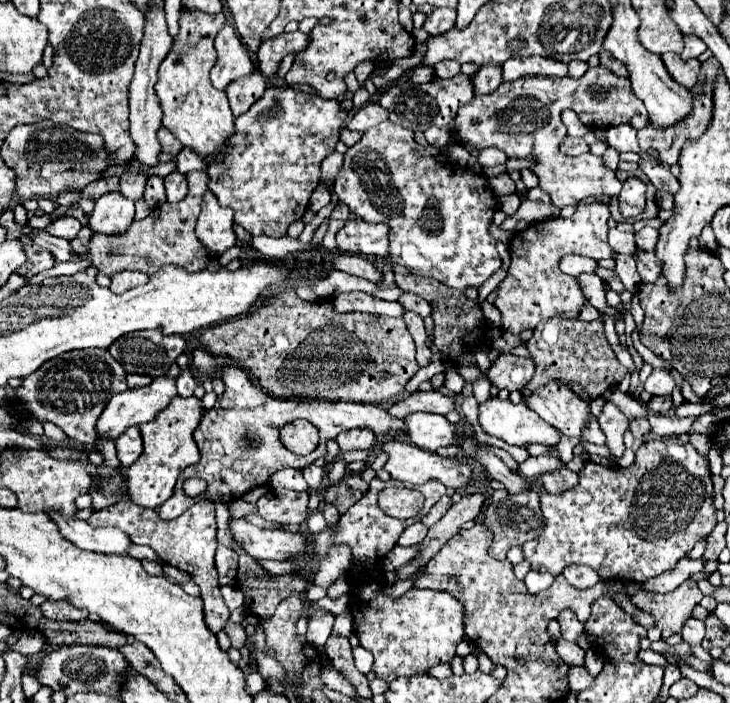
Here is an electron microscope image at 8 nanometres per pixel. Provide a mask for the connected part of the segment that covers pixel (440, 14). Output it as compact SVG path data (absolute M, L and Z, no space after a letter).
M442 7L442 9L434 9L426 21L424 21L424 29L428 35L444 35L446 31L450 31L456 23L456 11Z

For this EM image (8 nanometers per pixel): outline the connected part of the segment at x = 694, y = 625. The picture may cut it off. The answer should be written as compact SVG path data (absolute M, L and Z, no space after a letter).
M690 617L684 627L682 627L682 639L688 643L688 645L698 645L702 639L704 639L704 621L698 621L694 617Z

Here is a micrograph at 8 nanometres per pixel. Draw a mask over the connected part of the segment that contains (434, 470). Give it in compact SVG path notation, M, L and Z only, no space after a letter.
M386 441L382 447L388 453L388 463L386 463L384 469L392 475L392 479L408 481L412 485L422 485L422 483L426 483L430 479L436 479L442 485L452 487L452 489L462 489L472 481L472 469L464 459L440 457L438 453L418 449L418 447L410 445L410 443L404 443L404 441Z

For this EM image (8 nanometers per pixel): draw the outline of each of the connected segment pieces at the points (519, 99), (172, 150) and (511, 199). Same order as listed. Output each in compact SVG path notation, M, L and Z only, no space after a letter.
M598 65L590 67L580 79L522 77L510 83L504 81L494 93L476 95L470 103L466 103L466 107L462 107L454 119L454 131L460 143L470 143L476 149L498 147L508 157L534 155L538 165L532 171L538 175L540 187L558 207L578 205L582 199L592 195L618 195L622 183L616 181L614 171L604 165L602 157L568 157L558 151L560 141L566 137L564 123L560 121L564 109L572 109L588 127L608 129L628 123L640 131L648 123L646 107L642 107L642 101L632 93L630 81Z
M162 127L162 129L158 131L158 139L160 139L160 143L162 143L162 151L164 151L164 153L170 153L170 155L172 155L172 161L176 161L176 155L178 155L178 151L182 149L182 143L178 143L178 139L176 139L166 127Z
M508 195L508 197L500 197L500 209L506 213L506 217L512 217L518 207L520 207L520 197L518 195Z

